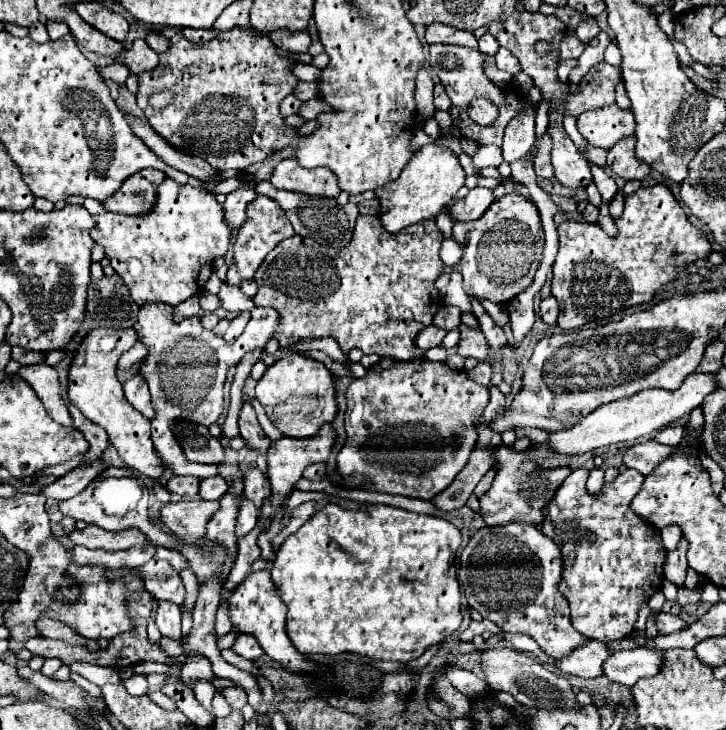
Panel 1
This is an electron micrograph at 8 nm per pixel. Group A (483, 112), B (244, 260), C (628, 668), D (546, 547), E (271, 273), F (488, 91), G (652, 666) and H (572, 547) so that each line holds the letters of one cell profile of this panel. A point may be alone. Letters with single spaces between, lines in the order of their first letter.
A
B
C G
D
E
F
H

